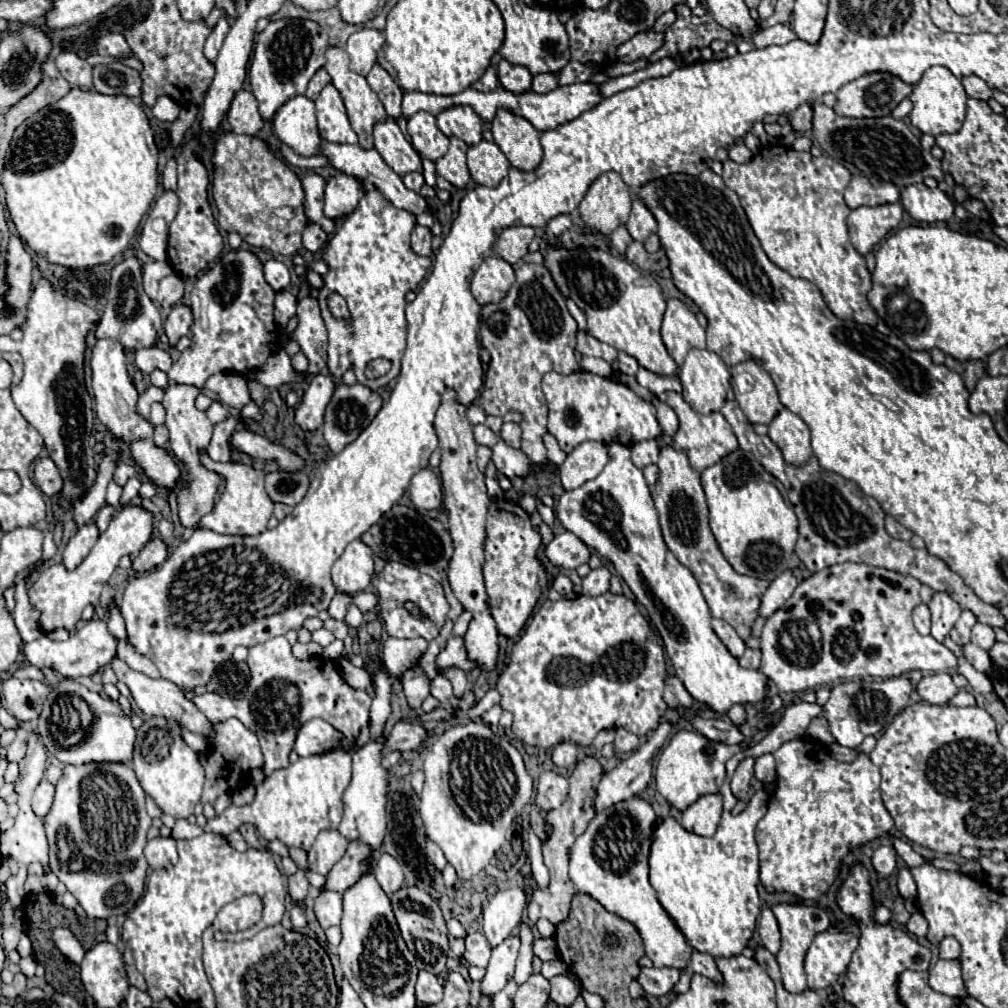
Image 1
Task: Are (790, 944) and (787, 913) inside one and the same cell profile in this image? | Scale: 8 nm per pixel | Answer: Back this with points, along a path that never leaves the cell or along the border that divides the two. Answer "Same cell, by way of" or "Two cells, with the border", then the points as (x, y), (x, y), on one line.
Same cell, by way of (784, 929)

